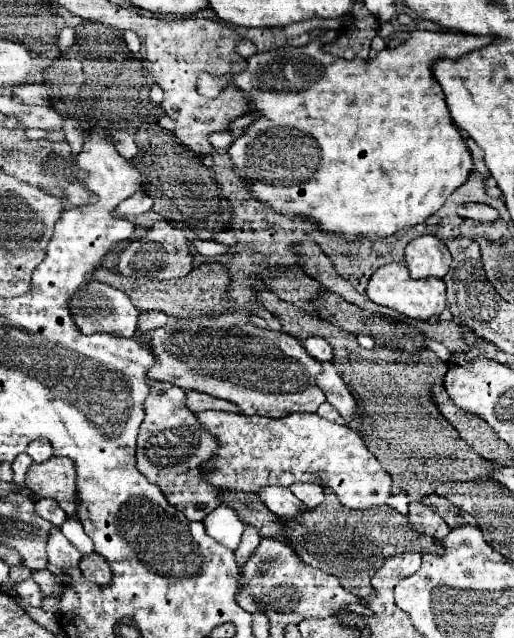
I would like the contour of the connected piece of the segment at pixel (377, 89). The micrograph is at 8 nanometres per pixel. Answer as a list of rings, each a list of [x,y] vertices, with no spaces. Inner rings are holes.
[[[313,30],[311,32],[311,42],[307,46],[283,46],[283,48],[275,48],[275,50],[265,50],[265,52],[257,52],[253,56],[247,58],[247,68],[235,76],[235,80],[231,80],[231,84],[235,84],[243,94],[247,94],[247,100],[251,100],[249,104],[249,114],[257,112],[265,122],[257,122],[253,120],[243,134],[229,146],[229,156],[233,166],[239,170],[237,176],[249,184],[249,194],[253,198],[257,198],[259,202],[263,202],[267,208],[285,214],[289,218],[309,218],[313,220],[319,230],[327,232],[327,234],[335,234],[345,238],[347,242],[355,242],[357,238],[369,238],[369,240],[379,240],[385,236],[395,234],[397,230],[403,228],[411,228],[417,226],[421,222],[425,222],[431,214],[435,214],[445,198],[449,194],[453,194],[453,190],[457,190],[459,186],[463,186],[463,182],[467,180],[467,176],[473,170],[473,162],[471,162],[471,152],[465,144],[465,140],[459,134],[459,128],[453,124],[451,114],[447,110],[445,104],[445,94],[439,86],[439,82],[435,80],[435,76],[431,74],[431,64],[439,58],[461,58],[463,54],[483,48],[489,42],[493,42],[493,36],[473,36],[473,34],[459,34],[459,32],[421,32],[415,30],[411,34],[409,40],[405,40],[401,46],[397,48],[385,48],[383,52],[377,54],[377,58],[373,60],[361,60],[361,58],[353,58],[353,60],[345,60],[345,58],[337,58],[333,54],[323,52],[323,42],[319,40],[319,36],[323,34],[323,30]]]

